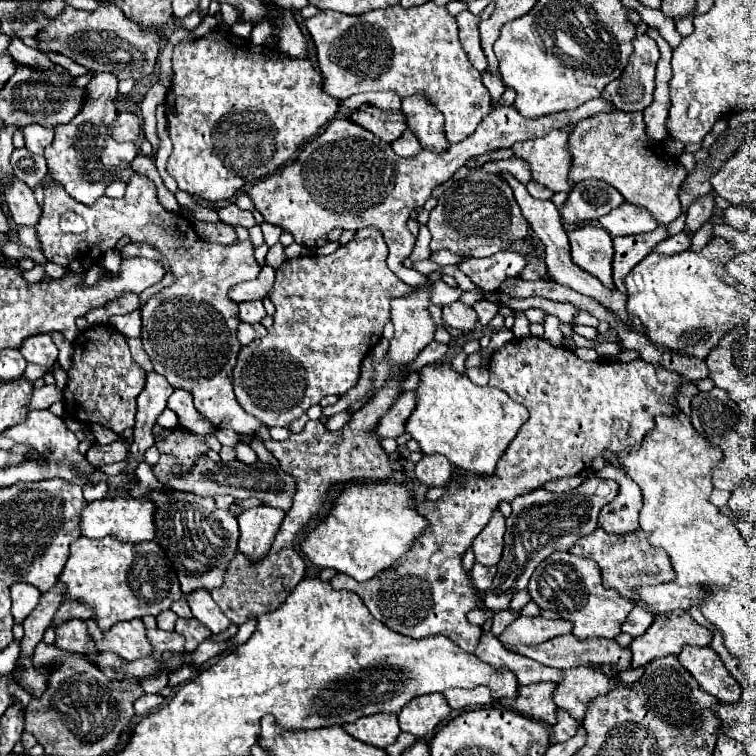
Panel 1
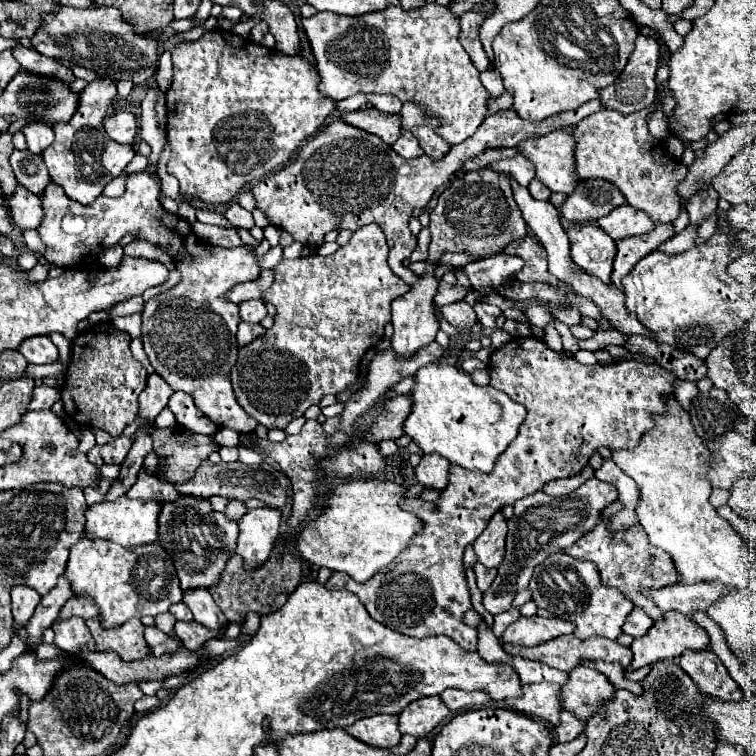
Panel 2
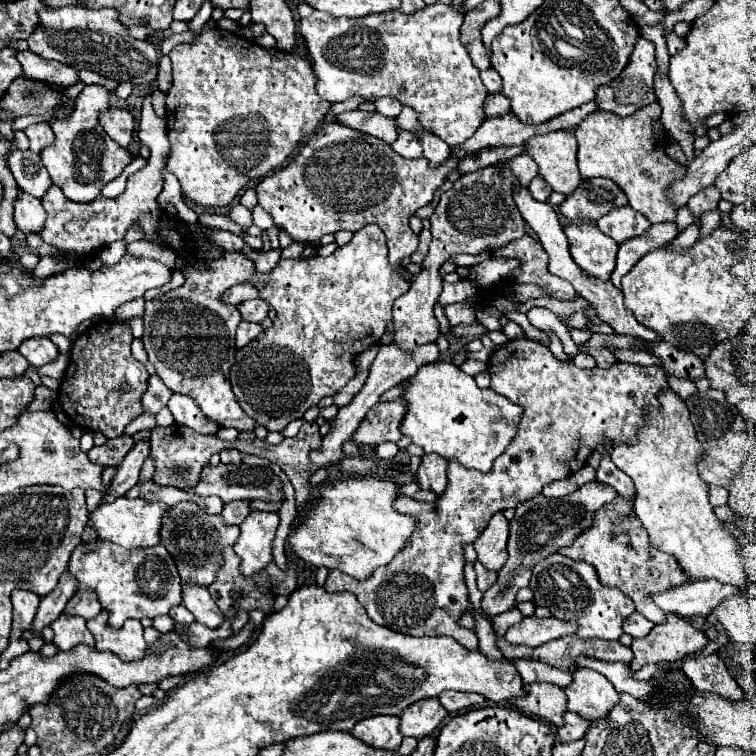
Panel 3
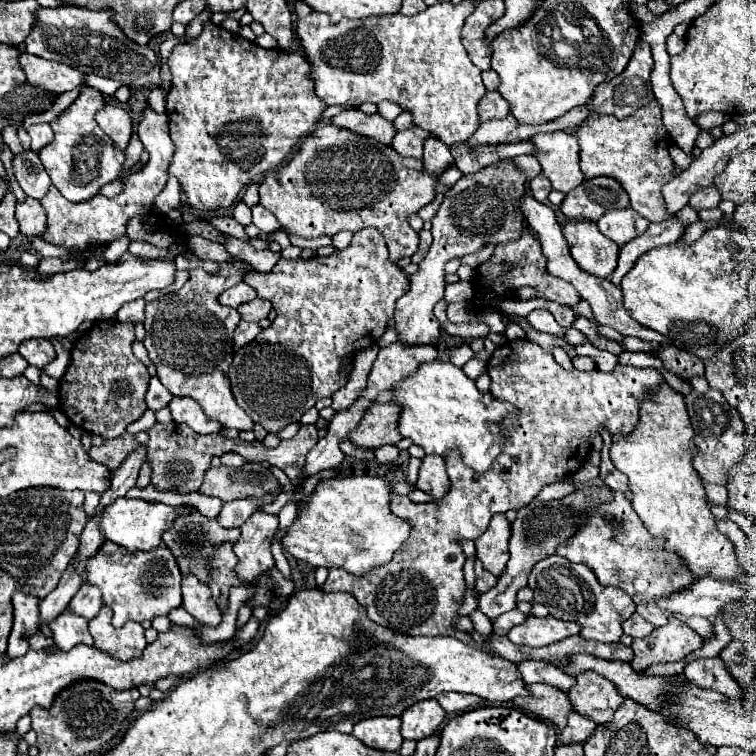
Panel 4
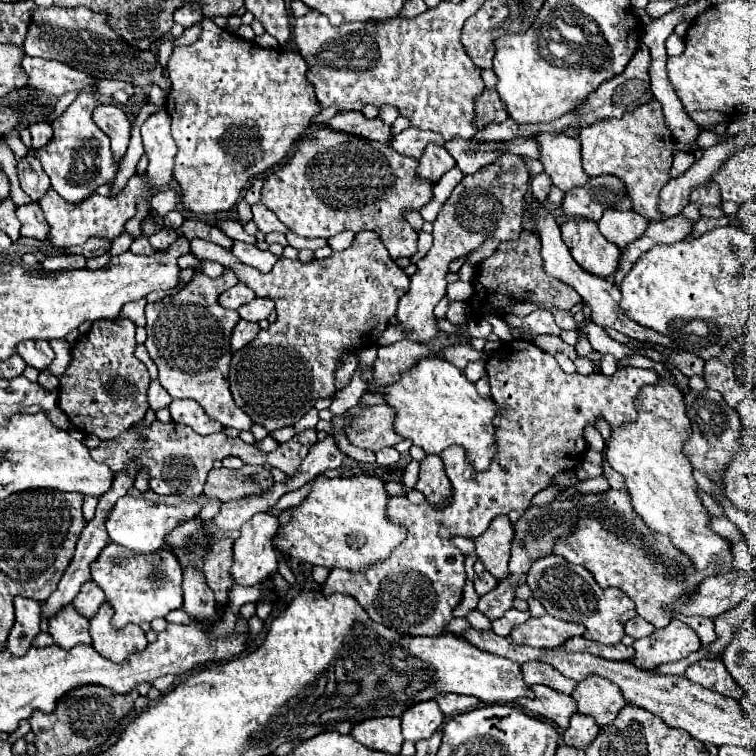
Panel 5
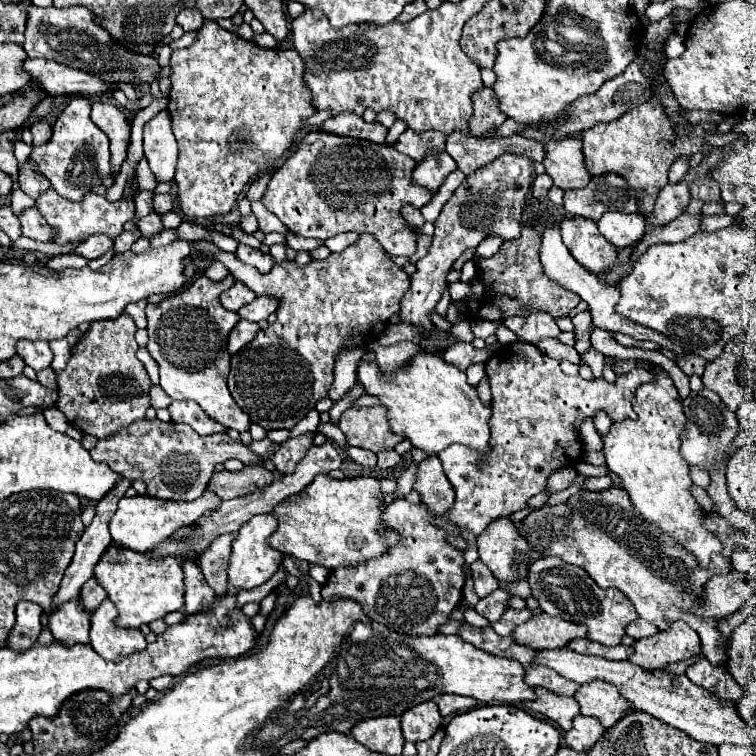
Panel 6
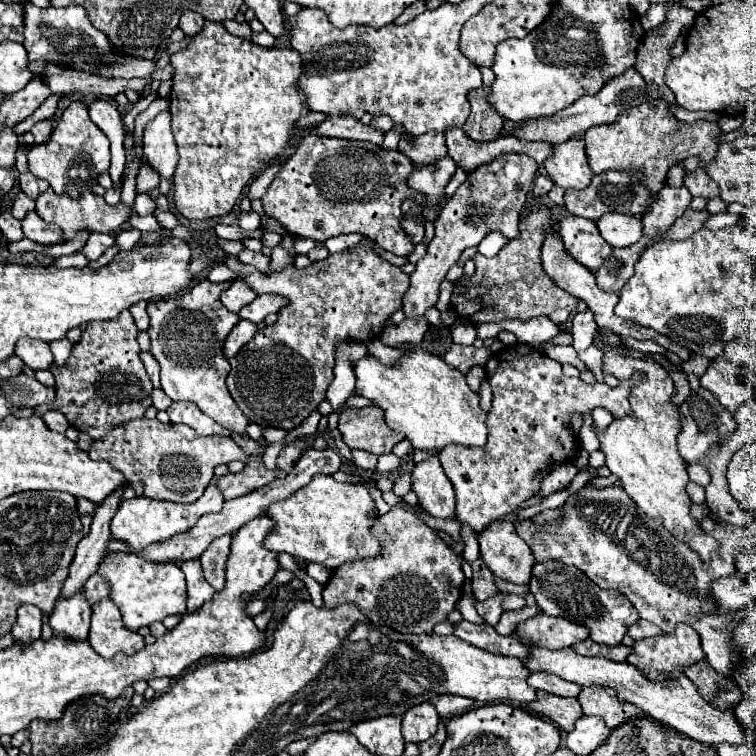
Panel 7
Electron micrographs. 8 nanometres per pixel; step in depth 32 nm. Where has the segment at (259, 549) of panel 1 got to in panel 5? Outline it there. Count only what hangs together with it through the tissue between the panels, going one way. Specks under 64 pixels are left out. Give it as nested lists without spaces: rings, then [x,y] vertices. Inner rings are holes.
[[[260,512],[256,516],[252,516],[252,520],[248,520],[248,524],[244,524],[240,528],[240,538],[234,542],[234,566],[230,570],[230,574],[234,576],[234,580],[242,586],[254,586],[258,582],[262,582],[264,578],[268,578],[274,570],[276,570],[276,554],[272,550],[272,536],[278,532],[278,518],[268,514],[268,512]]]

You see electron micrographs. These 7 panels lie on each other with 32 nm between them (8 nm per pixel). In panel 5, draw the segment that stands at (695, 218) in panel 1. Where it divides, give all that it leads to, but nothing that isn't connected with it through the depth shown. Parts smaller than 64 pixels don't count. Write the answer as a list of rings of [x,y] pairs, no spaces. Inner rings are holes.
[[[716,182],[694,188],[692,202],[698,206],[720,206],[720,190],[718,190]]]

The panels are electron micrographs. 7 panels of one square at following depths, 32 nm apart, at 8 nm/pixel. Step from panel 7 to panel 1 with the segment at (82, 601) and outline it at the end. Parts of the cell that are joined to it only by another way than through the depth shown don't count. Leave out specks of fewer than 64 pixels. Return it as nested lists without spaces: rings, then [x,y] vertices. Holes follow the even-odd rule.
[[[72,618],[56,628],[56,646],[68,652],[82,652],[82,654],[96,654],[96,646],[86,632],[86,622]]]

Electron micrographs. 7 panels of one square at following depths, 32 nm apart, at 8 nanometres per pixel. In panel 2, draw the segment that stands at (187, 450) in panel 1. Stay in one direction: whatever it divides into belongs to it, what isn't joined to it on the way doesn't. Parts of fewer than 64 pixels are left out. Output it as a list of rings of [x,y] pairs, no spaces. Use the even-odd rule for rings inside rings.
[[[180,426],[156,428],[152,432],[152,440],[158,458],[166,458],[168,462],[164,470],[164,478],[168,478],[168,482],[184,482],[194,474],[200,462],[206,460],[212,450],[216,450],[212,436],[194,434]]]

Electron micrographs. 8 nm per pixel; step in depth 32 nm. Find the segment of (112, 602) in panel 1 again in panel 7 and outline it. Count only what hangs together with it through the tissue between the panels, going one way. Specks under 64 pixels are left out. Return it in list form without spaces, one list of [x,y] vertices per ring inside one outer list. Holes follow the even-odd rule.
[[[108,552],[98,574],[110,588],[110,600],[118,606],[122,622],[130,630],[150,626],[170,614],[186,614],[186,582],[178,564],[152,564],[132,552]]]

